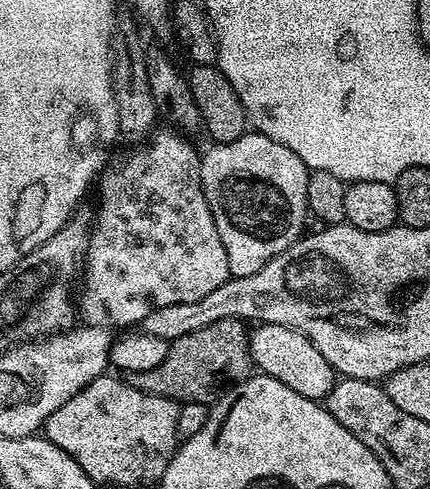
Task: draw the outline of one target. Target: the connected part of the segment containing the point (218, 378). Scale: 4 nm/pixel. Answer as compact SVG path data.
M225 318L170 341L165 362L161 362L161 366L153 366L153 370L130 373L129 382L145 394L157 394L157 398L169 398L181 406L189 402L210 406L228 385L238 384L252 372L248 325L242 320Z

